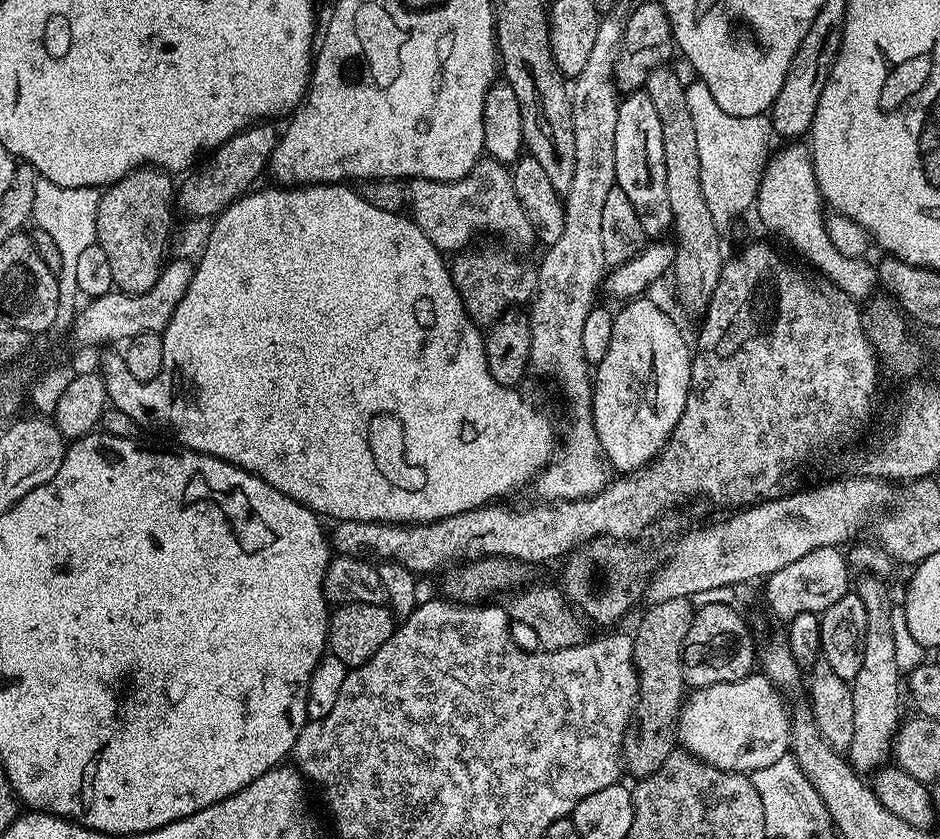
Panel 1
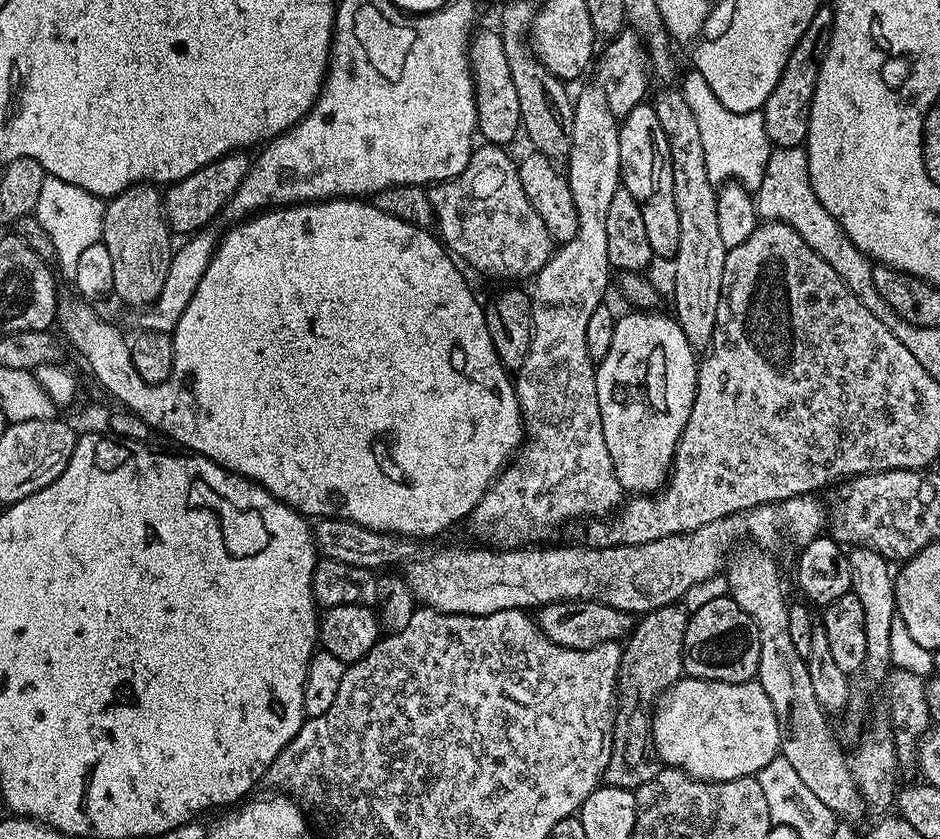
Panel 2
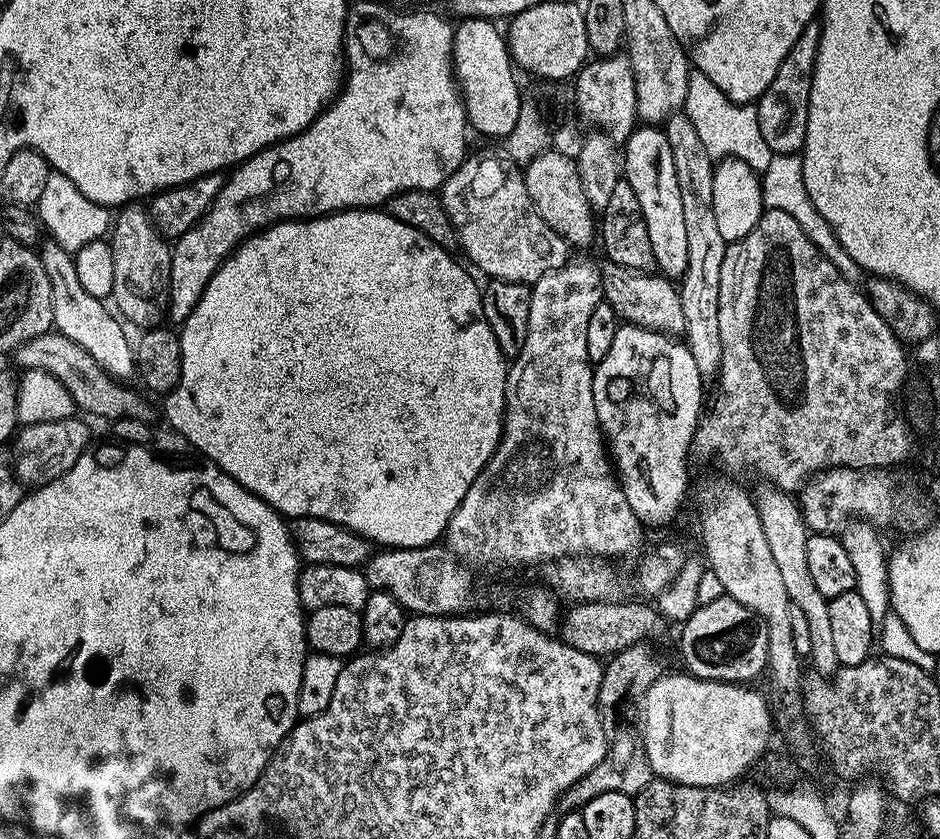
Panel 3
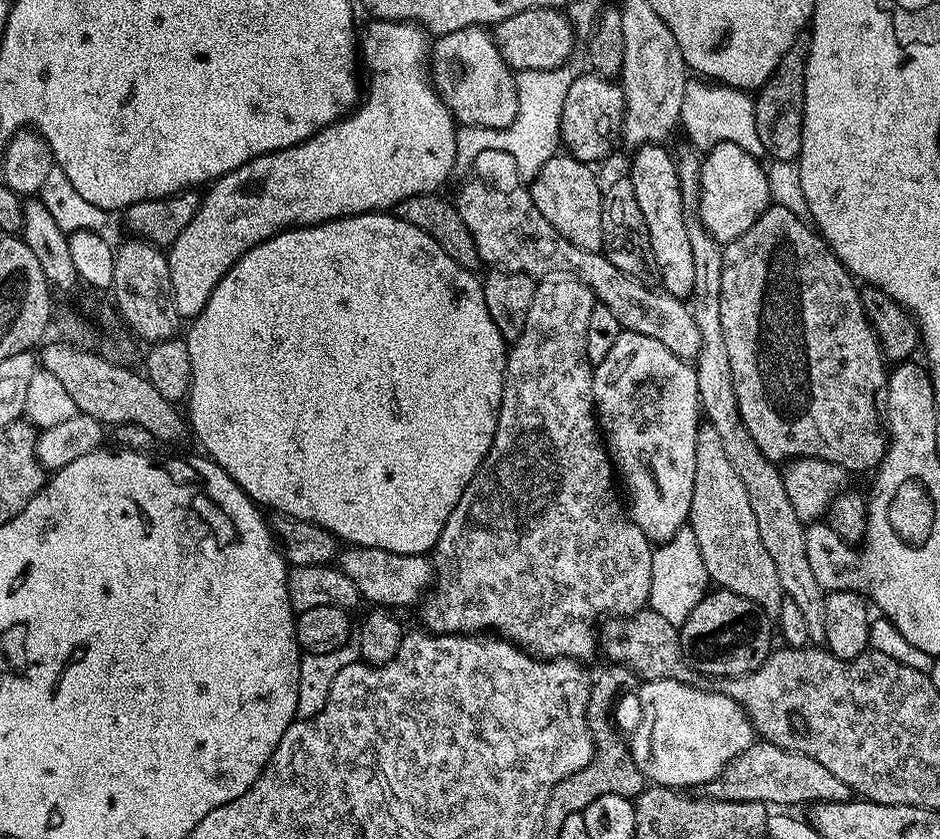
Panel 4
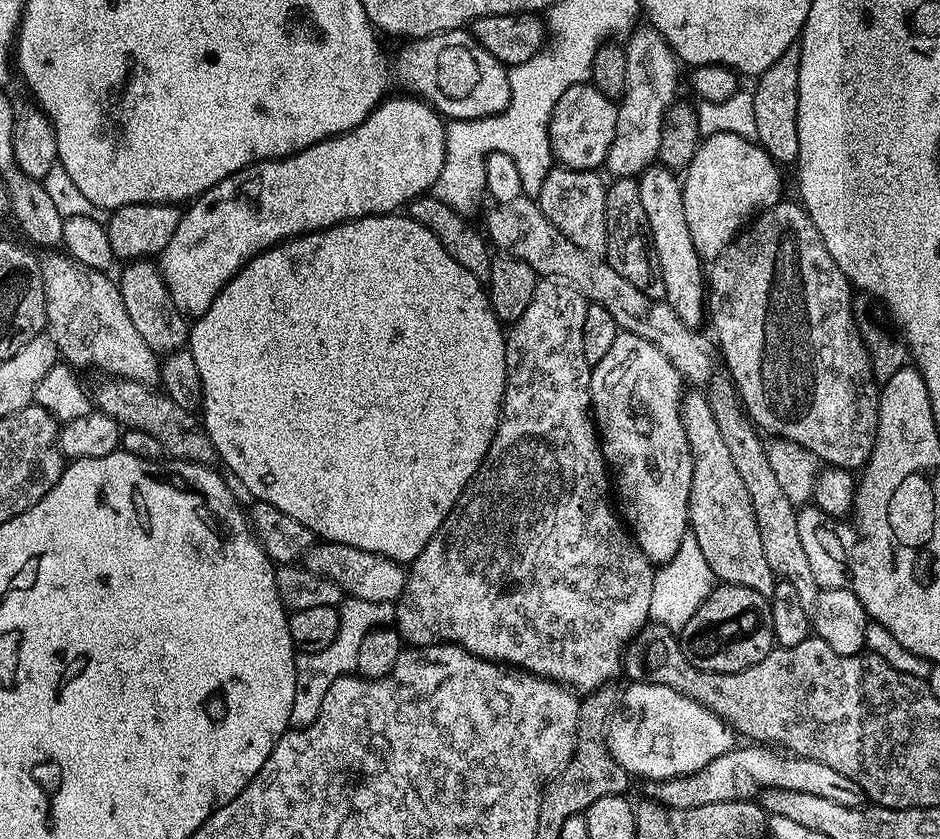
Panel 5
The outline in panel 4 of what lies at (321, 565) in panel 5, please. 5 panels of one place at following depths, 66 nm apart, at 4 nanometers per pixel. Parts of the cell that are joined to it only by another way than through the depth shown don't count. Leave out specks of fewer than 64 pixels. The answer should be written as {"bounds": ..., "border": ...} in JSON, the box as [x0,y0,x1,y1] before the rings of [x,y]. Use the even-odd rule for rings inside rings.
{"bounds":[338,546,434,610],"border":[[[348,546],[339,553],[338,567],[348,575],[350,582],[354,582],[354,586],[358,586],[361,597],[369,605],[383,606],[389,610],[404,608],[416,599],[419,601],[434,584],[434,564],[427,555],[411,556],[394,554],[381,548]]]}

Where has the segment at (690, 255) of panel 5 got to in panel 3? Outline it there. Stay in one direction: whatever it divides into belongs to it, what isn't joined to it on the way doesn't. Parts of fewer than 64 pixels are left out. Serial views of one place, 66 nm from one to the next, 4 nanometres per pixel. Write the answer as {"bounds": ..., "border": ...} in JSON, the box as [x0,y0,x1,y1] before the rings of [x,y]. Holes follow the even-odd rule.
{"bounds":[622,126,688,282],"border":[[[637,126],[633,128],[628,139],[622,144],[622,176],[627,180],[630,190],[634,190],[635,196],[638,198],[638,206],[642,206],[642,218],[646,218],[646,234],[650,234],[650,250],[654,250],[654,262],[656,268],[669,280],[676,282],[684,275],[686,270],[686,261],[688,259],[688,241],[686,239],[686,221],[682,215],[682,194],[678,190],[678,178],[674,174],[674,154],[670,154],[670,142],[666,142],[666,134],[656,126]]]}

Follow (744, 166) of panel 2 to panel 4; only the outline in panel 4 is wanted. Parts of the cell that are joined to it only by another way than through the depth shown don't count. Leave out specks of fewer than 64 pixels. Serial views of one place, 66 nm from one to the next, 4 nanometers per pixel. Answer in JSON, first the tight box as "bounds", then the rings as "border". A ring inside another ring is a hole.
{"bounds":[681,78,765,156],"border":[[[689,78],[682,94],[681,129],[685,130],[694,148],[708,151],[723,141],[734,142],[751,156],[765,155],[761,139],[758,138],[755,99],[743,89],[730,88],[700,78]]]}

